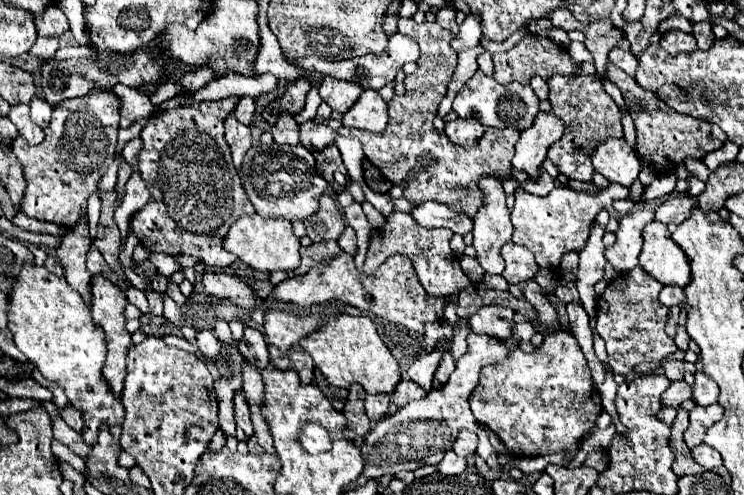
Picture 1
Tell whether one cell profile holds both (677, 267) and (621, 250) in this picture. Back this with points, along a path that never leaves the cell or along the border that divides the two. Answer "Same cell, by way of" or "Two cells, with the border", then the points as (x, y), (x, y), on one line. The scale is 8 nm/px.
Two cells, with the border (639, 266), (637, 260), (644, 242), (642, 231), (653, 220)

